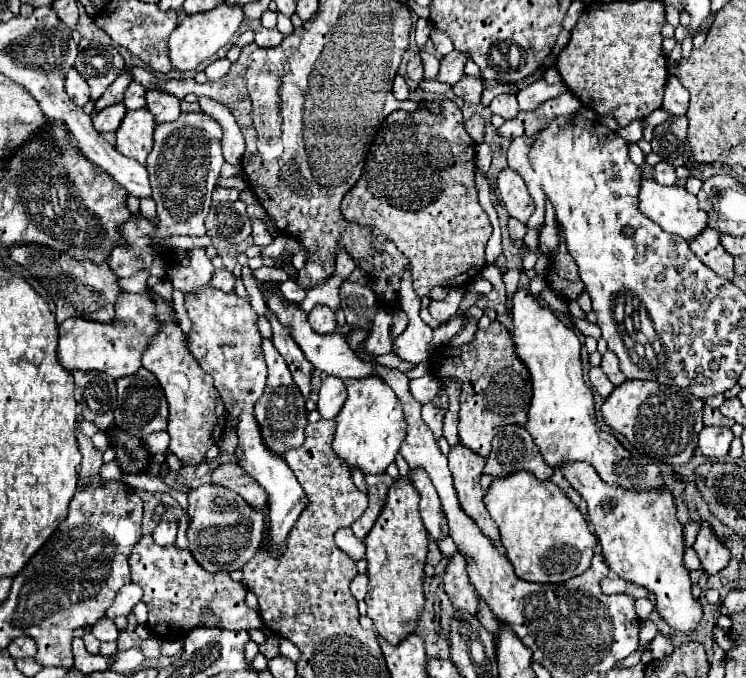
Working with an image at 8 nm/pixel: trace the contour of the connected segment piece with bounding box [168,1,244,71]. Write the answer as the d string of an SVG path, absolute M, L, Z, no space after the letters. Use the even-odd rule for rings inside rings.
M222 1L220 5L216 5L210 11L202 11L202 13L184 17L184 21L178 23L178 27L172 31L170 41L168 41L172 67L182 69L182 71L196 69L204 59L210 59L220 47L224 47L228 43L228 39L238 31L242 19L244 19L242 5L228 5L226 1Z

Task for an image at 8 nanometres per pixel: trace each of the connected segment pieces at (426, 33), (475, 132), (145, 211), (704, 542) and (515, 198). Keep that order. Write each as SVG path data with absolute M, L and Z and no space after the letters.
M418 19L416 21L416 45L418 47L422 47L426 41L428 41L428 37L430 37L430 31L432 31L432 25L430 25L430 21L428 19Z
M476 113L476 115L472 115L470 117L470 121L466 123L466 131L472 135L472 139L476 141L476 143L480 143L482 141L482 117Z
M140 199L140 215L146 217L152 223L158 223L158 215L156 215L156 203L152 199Z
M702 523L696 543L694 543L694 549L696 549L698 557L702 559L702 569L708 575L718 573L730 561L730 551L726 551L726 547L720 543L718 535L714 535L714 531L708 523Z
M510 167L502 169L498 175L498 193L500 193L510 217L526 223L528 217L534 213L534 203L524 185L524 179Z

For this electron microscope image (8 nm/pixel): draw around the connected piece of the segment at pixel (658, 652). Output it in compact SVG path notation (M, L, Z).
M658 633L658 635L652 639L650 651L652 651L652 659L654 659L654 661L660 661L660 659L666 659L666 657L674 651L674 647L672 647L672 641L670 641L668 637L664 637L662 633Z

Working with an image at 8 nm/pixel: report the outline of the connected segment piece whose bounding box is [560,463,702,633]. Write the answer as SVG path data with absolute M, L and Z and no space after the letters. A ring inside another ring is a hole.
M564 463L560 471L588 503L588 521L594 525L610 571L624 581L646 587L656 597L656 611L672 629L680 633L696 631L702 619L702 605L692 595L690 571L684 567L684 527L676 519L670 491L636 493L610 487L602 483L590 463Z

